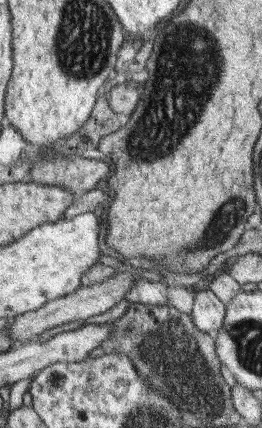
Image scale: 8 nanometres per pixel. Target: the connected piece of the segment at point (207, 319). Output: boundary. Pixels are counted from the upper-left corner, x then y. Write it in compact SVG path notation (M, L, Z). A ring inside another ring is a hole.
M210 290L198 292L194 299L192 315L190 314L193 324L207 333L210 330L219 330L226 316L225 305Z

